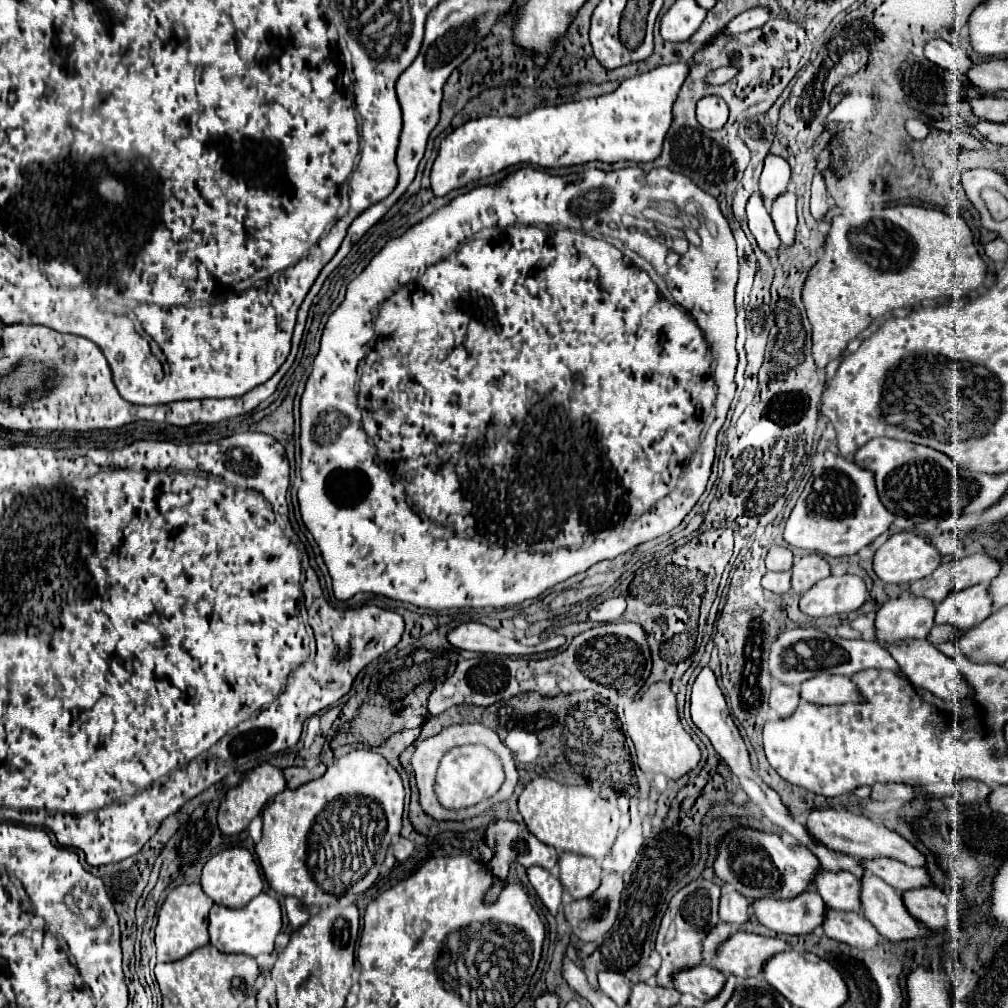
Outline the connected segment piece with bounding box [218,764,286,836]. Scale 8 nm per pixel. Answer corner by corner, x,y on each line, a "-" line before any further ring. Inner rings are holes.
270,764
256,766
236,788
226,792
226,798
222,800
222,804
218,808
218,826
220,826
222,834
232,836
232,834
240,834
242,830
246,830
248,824
260,814
264,804
270,800
270,796
274,798
284,788
286,788
286,780
284,780
284,774
278,768
274,768

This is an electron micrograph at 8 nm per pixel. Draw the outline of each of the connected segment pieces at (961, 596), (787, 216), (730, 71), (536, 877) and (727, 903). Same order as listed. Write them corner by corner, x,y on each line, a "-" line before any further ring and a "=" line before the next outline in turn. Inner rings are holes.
978,584
966,590
950,592
936,606
936,624
952,624
956,630
964,632
992,614
992,600
988,596
988,586
=
786,192
772,204
772,222
784,246
792,246
794,230
796,230
796,196
794,192
=
718,68
718,70
710,72
708,82
712,82
712,84
714,84
714,82
716,82
716,84
724,84
724,82
732,80
736,74
738,74
738,68
=
540,866
528,868
528,880
534,886
536,894
540,896
540,900
544,902
544,906
552,912
552,916
556,916
560,908
560,896
562,896
560,880
=
724,890
720,898
720,920
732,926
742,926
748,922
748,900
736,890

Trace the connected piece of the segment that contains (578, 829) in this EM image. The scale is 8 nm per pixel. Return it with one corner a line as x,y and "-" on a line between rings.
536,778
520,794
518,810
530,832
544,844
554,846
560,852
568,850
574,854
584,854
598,862
602,862
602,858
610,852
618,834
618,828
612,822
614,812
610,810
608,800
604,800
590,786
570,786
568,796
568,788
556,780

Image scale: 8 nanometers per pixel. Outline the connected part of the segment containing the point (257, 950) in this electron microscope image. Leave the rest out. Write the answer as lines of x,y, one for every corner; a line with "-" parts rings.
262,892
254,900
248,902
248,906
232,910
226,906
214,904
208,916
208,930
210,930
210,944
218,948
224,954
270,954
274,950
274,938
282,928
282,916
280,916
280,904
274,896

